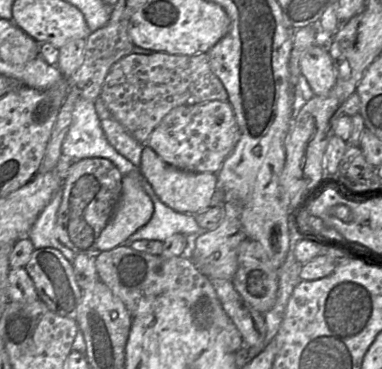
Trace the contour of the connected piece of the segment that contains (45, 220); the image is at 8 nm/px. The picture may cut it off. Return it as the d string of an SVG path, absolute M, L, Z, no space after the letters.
M62 190L58 191L53 196L51 201L40 213L34 225L28 232L27 237L31 240L34 249L55 248L72 263L76 256L75 252L63 245L55 235L57 212L61 200Z

